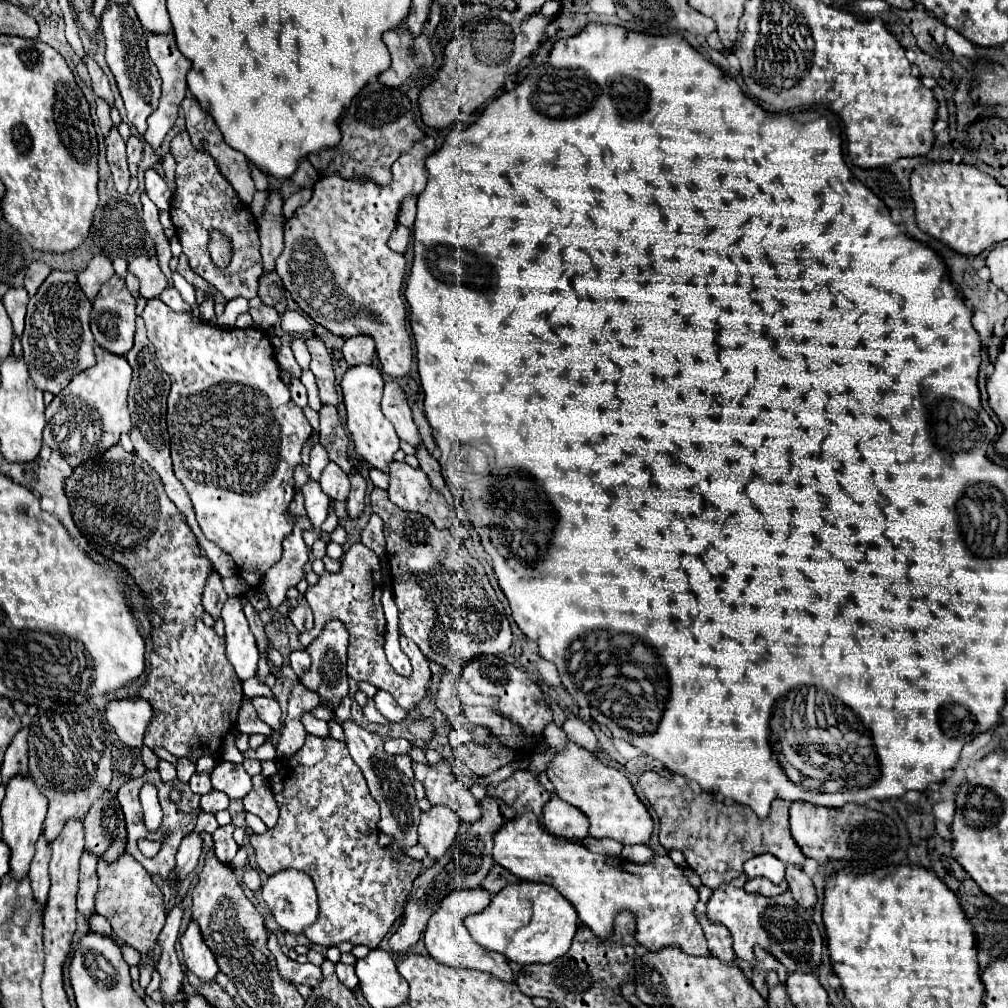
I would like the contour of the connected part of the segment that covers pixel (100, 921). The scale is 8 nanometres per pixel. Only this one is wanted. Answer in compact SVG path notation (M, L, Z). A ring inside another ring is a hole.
M93 916L91 920L89 920L89 924L91 924L91 932L97 932L97 934L101 934L101 936L107 936L107 938L111 938L113 936L113 930L111 930L111 926L109 926L109 922L103 918L103 916Z

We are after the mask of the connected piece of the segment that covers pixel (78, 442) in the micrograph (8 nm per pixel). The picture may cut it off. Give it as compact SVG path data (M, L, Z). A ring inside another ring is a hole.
M95 348L97 364L77 374L69 386L53 398L45 408L47 426L43 430L43 444L59 452L71 468L85 464L85 460L97 460L103 450L115 446L119 436L133 430L127 410L127 390L131 382L131 366L123 356L115 356L103 348Z

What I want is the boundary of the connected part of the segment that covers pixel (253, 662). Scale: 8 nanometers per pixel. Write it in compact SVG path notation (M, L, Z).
M229 596L221 618L225 622L225 640L227 640L227 658L235 668L239 680L249 680L257 676L257 644L249 630L247 618L243 614L243 604L237 596Z

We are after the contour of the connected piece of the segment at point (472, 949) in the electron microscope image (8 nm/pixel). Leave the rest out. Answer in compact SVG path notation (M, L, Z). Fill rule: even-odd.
M475 888L475 890L457 890L453 894L449 894L439 910L429 918L427 922L427 928L425 928L425 946L427 946L427 952L431 958L435 958L439 964L445 964L445 966L459 966L459 968L467 968L467 970L483 970L503 982L513 982L513 972L509 968L509 960L499 954L499 952L491 952L479 944L475 944L471 940L471 934L467 932L467 926L465 926L465 918L471 916L471 914L477 914L481 912L483 908L487 908L487 904L491 902L489 898L489 892L483 890L483 888Z

